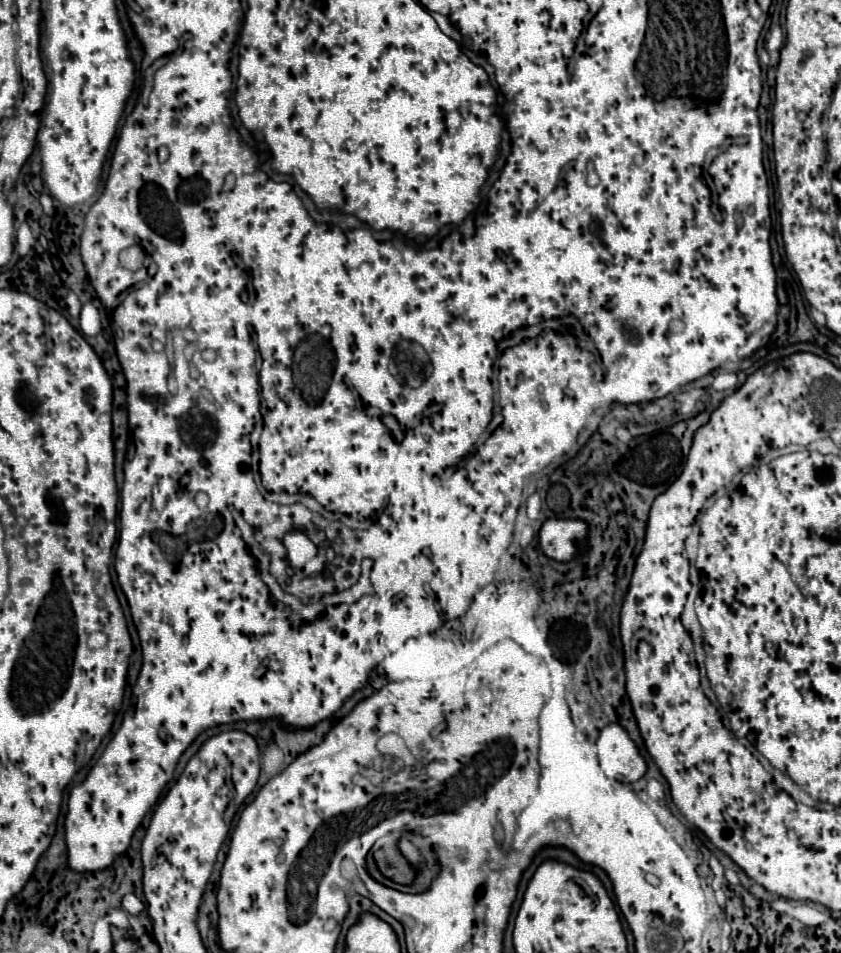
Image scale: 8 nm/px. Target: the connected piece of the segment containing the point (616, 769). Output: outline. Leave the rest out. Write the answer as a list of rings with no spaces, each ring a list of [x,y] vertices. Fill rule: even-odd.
[[[617,723],[601,729],[597,739],[597,757],[605,777],[623,783],[633,783],[647,771],[645,759],[639,755],[637,745]]]

